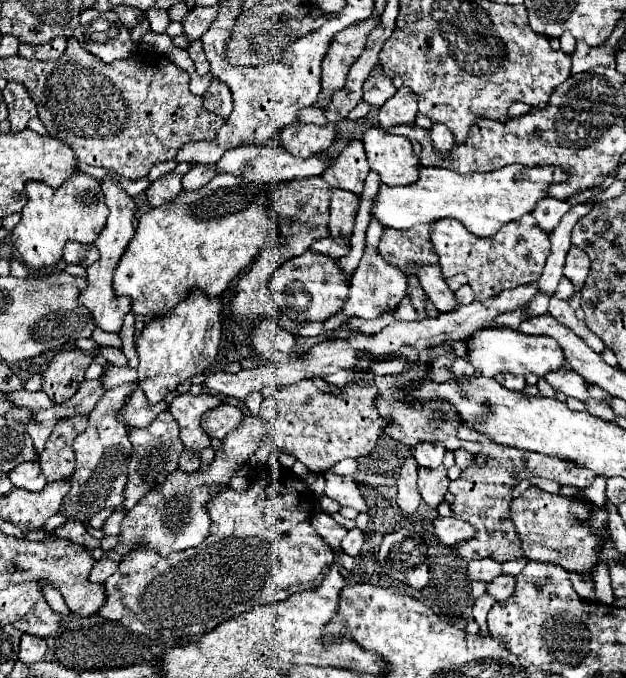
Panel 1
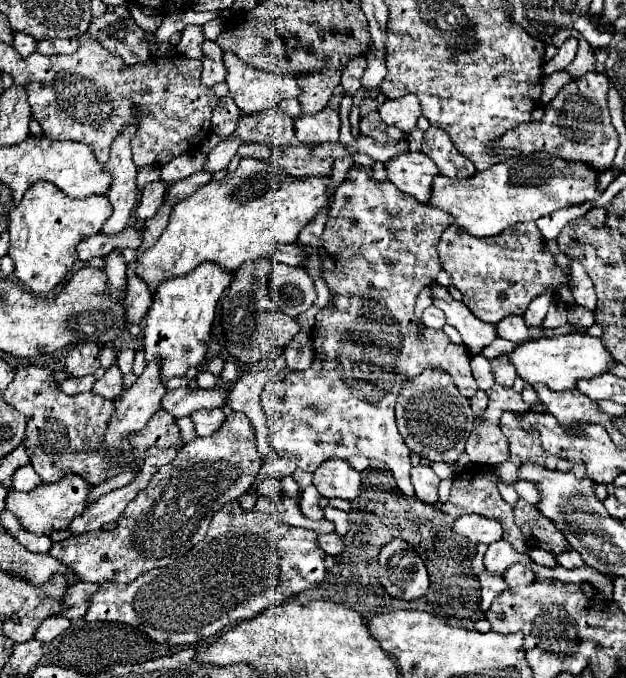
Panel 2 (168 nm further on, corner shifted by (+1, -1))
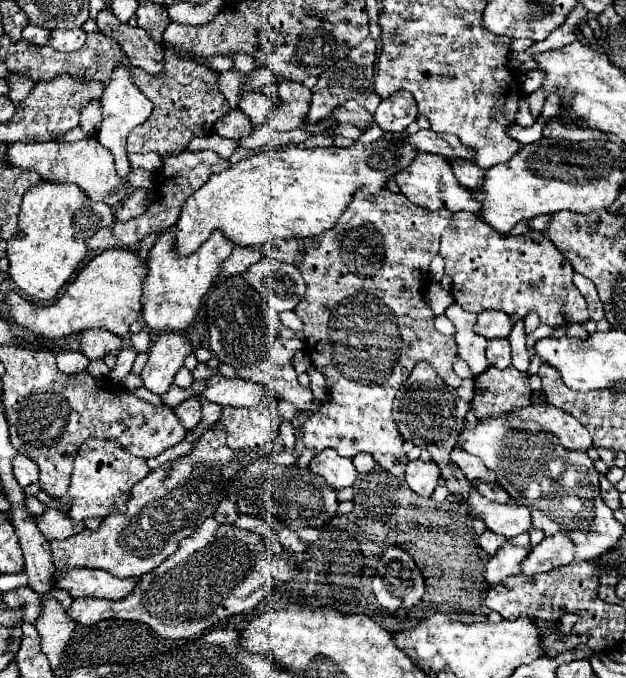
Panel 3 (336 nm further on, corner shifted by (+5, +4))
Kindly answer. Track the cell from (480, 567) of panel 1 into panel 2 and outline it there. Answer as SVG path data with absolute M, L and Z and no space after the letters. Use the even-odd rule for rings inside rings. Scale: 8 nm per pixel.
M499 540L499 542L489 544L489 550L487 550L487 554L485 554L485 568L487 568L489 572L493 572L493 574L503 574L509 566L513 566L513 564L517 564L517 562L527 564L527 566L531 566L531 568L537 566L527 554L521 554L521 552L517 554L517 550L515 550L509 542L505 542L505 540Z

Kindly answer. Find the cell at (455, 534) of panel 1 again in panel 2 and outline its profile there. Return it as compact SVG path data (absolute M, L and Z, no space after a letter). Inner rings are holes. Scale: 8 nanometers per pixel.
M469 514L469 516L461 516L459 520L455 520L455 534L465 536L471 542L485 542L491 544L495 540L501 540L503 536L503 528L501 522L495 518L485 518L479 514Z

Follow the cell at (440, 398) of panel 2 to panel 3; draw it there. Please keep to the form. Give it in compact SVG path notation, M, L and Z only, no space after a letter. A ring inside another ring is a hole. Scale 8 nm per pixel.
M417 363L393 401L393 417L403 439L413 441L419 449L429 451L431 459L439 465L441 476L446 481L445 486L449 487L451 493L465 491L465 497L469 495L469 482L458 466L450 460L449 453L453 451L457 437L463 429L467 409L469 405L457 395L457 391L443 383L443 379L437 379L437 371L431 363Z

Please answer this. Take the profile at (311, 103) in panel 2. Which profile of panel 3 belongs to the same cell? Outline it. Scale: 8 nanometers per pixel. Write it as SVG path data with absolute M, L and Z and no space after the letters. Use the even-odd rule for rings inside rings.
M283 79L279 83L279 97L283 101L281 107L275 107L269 125L277 131L293 131L301 125L301 119L305 119L309 105L311 105L313 91L307 89L299 81Z

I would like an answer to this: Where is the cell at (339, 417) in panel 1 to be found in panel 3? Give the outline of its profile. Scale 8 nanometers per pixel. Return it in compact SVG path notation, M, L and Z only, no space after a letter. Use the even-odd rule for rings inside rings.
M361 187L341 213L335 227L315 237L275 239L267 245L254 246L265 251L270 259L293 263L299 271L303 271L307 293L295 307L295 313L305 323L303 333L313 367L319 369L325 379L335 379L329 387L331 401L327 401L317 415L297 427L305 449L319 455L325 447L333 447L343 457L353 457L355 453L365 451L391 475L401 479L405 477L407 455L403 453L403 437L391 415L391 403L397 389L407 381L419 361L429 361L437 369L439 377L443 377L453 389L457 389L463 381L453 371L453 363L459 357L457 343L453 337L445 337L433 327L435 317L425 303L423 291L429 281L429 263L439 253L441 233L451 219L451 211L427 211L413 205L403 193L383 189L379 195L371 195L369 189ZM351 269L371 269L371 277L357 275Z

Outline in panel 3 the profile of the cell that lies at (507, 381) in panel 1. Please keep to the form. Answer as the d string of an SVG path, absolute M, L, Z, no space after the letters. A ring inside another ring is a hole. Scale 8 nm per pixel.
M489 339L487 343L487 359L493 367L505 369L511 365L511 349L507 339Z

